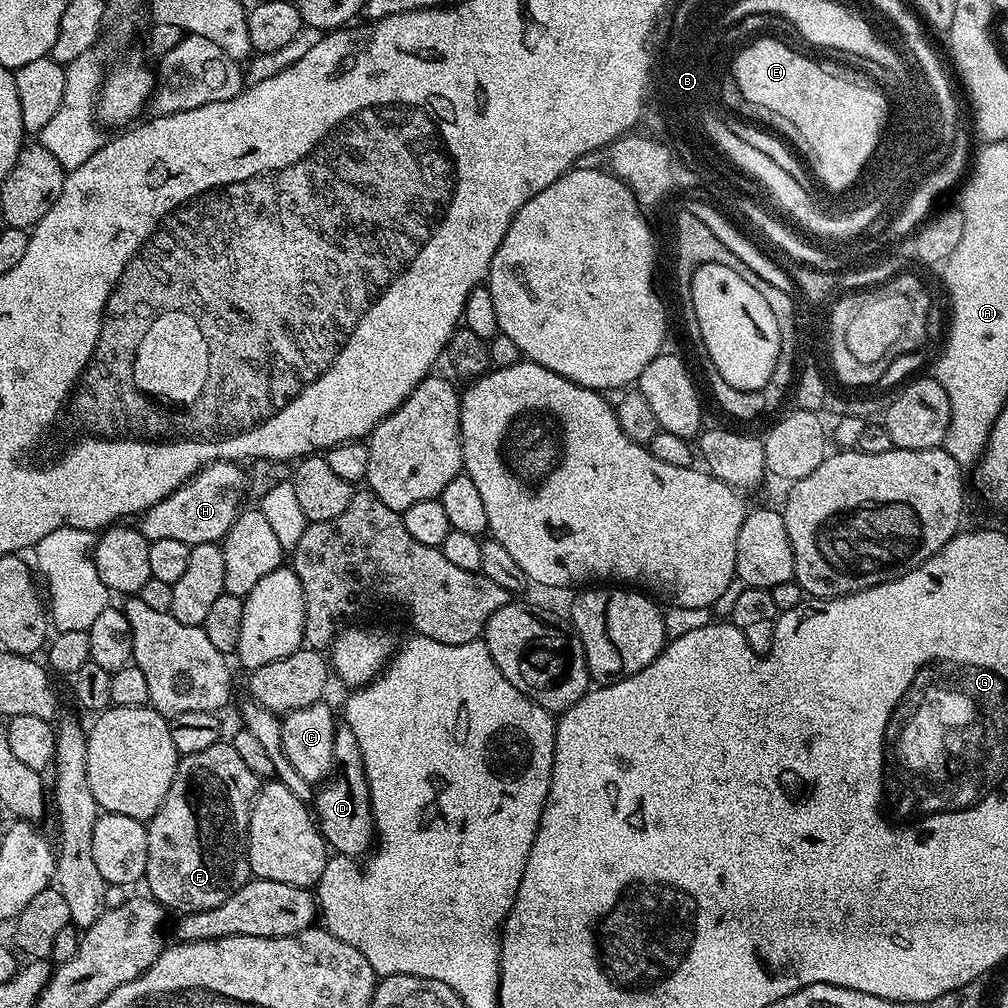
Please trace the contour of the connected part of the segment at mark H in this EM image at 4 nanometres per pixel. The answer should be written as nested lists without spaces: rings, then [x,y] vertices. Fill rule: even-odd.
[[[216,460],[201,468],[178,490],[143,512],[138,520],[140,533],[150,542],[162,538],[175,538],[190,545],[223,541],[242,511],[244,492],[246,496],[246,472],[240,468],[243,467],[231,460]]]

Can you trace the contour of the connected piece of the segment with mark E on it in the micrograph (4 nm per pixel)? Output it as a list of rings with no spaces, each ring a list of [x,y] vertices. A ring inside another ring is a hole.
[[[783,39],[759,40],[755,41],[756,48],[744,46],[744,56],[736,63],[736,76],[746,98],[753,100],[755,109],[765,108],[800,131],[799,139],[810,146],[814,157],[810,168],[820,184],[824,183],[832,192],[851,189],[861,179],[861,172],[874,155],[889,123],[887,98],[868,84],[855,84],[827,72],[812,61],[811,55],[789,48]],[[832,116],[840,116],[836,128],[832,128]],[[872,128],[876,128],[879,136],[872,136]],[[819,152],[824,152],[824,156],[817,156]],[[844,164],[852,164],[852,168],[844,168]]]

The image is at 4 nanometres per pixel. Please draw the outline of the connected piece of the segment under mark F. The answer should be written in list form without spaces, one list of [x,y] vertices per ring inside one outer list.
[[[221,742],[206,750],[198,750],[198,754],[180,756],[176,765],[176,773],[170,782],[170,790],[166,794],[162,806],[146,824],[148,841],[146,842],[146,870],[144,871],[143,883],[148,884],[147,895],[156,903],[163,904],[165,909],[180,908],[181,913],[201,912],[202,910],[210,910],[214,906],[222,906],[222,902],[226,902],[226,898],[230,898],[230,894],[241,888],[252,876],[252,867],[248,861],[248,823],[257,795],[258,777],[250,770],[250,766],[246,766],[246,762],[242,762],[238,750],[234,750],[231,742]]]

